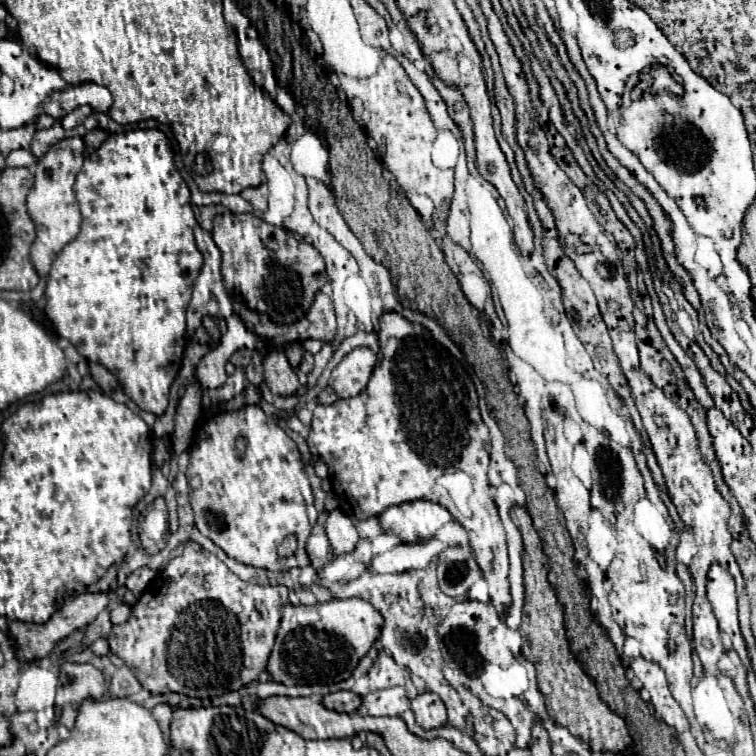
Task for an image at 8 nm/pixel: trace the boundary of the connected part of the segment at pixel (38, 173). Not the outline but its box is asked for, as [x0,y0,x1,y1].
[27,138,83,276]

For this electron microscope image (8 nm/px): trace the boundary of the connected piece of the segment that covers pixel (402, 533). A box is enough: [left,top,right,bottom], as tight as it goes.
[379,500,451,544]

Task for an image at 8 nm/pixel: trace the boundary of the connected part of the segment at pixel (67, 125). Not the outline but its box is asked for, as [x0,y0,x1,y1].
[61,105,93,130]

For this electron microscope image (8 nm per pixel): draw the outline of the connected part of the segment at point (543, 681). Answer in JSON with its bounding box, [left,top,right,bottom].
[509,506,631,752]

